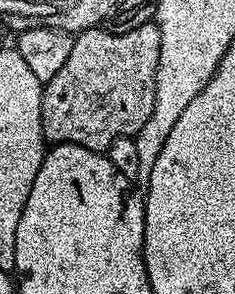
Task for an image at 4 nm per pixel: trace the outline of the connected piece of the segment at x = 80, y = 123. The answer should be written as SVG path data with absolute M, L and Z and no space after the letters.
M152 20L124 28L128 30L122 31L121 34L104 29L108 28L79 31L73 37L66 64L62 64L54 80L43 83L42 128L49 143L73 142L91 150L104 152L116 138L135 136L142 124L150 120L150 112L154 112L160 29Z

